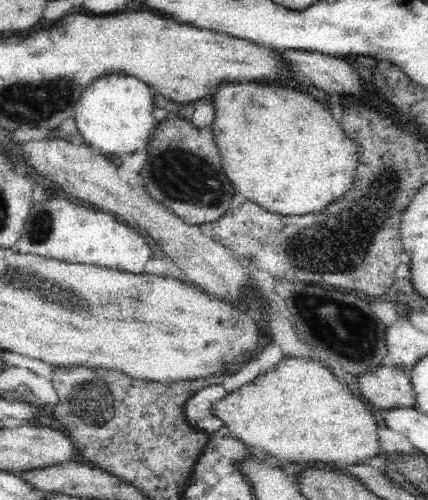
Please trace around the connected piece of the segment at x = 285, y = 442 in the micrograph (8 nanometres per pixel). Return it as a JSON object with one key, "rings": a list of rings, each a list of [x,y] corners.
{"rings":[[[289,358],[281,360],[279,368],[271,374],[261,376],[257,382],[249,381],[237,392],[225,396],[222,384],[205,386],[195,392],[186,402],[185,420],[196,430],[205,434],[217,432],[221,426],[227,426],[229,434],[240,440],[246,447],[264,452],[272,458],[285,462],[325,462],[336,466],[363,464],[369,458],[375,458],[379,452],[377,424],[367,406],[355,398],[345,386],[333,376],[333,370],[313,359]]]}

